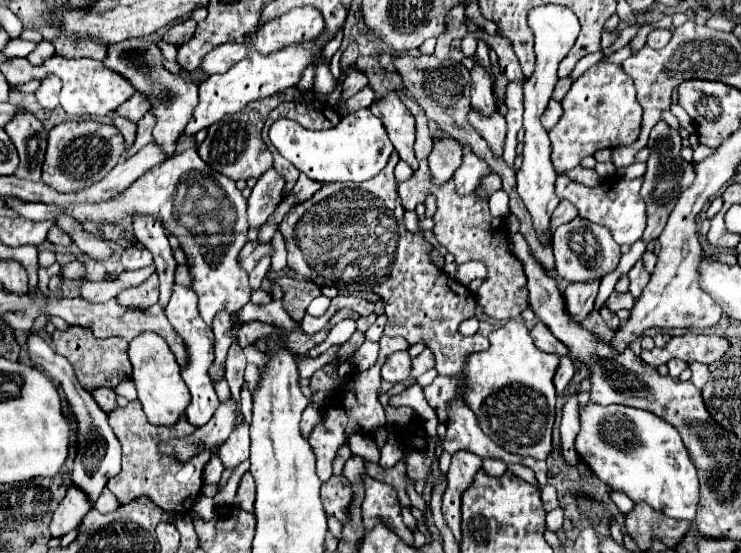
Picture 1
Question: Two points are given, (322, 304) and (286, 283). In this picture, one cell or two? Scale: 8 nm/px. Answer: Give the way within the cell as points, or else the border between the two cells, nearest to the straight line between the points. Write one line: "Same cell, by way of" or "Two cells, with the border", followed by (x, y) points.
Two cells, with the border (306, 313), (309, 304), (311, 304), (311, 302), (315, 298), (318, 298), (322, 295)

